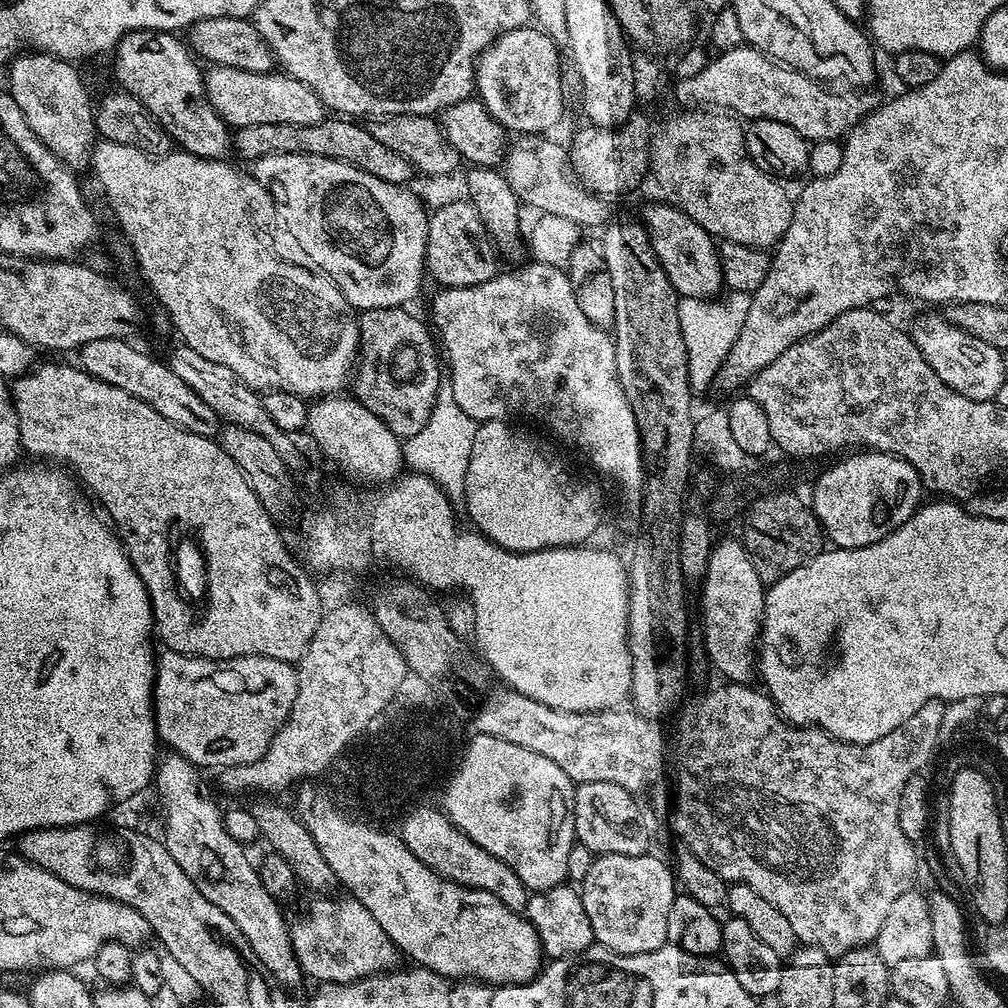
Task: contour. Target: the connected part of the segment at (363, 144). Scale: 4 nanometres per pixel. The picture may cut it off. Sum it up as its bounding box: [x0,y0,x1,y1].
[232,118,414,185]

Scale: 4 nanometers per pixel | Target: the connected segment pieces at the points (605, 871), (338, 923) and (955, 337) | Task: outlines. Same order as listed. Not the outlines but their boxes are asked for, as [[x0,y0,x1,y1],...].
[[578,855,678,956],[291,898,402,984],[910,318,1006,401]]

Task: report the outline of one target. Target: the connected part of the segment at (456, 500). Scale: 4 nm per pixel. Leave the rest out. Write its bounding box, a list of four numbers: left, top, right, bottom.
[402,390,478,506]

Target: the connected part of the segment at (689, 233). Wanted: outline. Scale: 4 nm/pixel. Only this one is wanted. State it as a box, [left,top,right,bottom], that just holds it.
[643,204,724,300]

